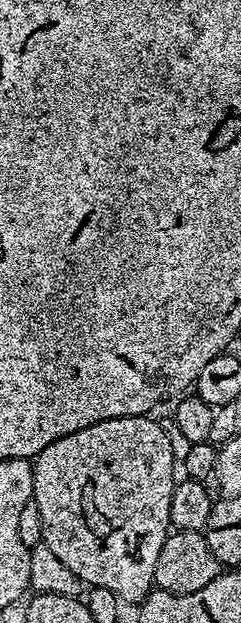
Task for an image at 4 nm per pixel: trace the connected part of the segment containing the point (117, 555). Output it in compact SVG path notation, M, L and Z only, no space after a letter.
M149 415L125 416L124 418L112 418L104 422L96 422L84 430L76 430L76 434L68 434L56 442L52 442L52 446L45 448L32 460L34 465L34 499L32 503L40 510L42 542L46 543L49 550L52 550L52 553L56 554L60 561L78 576L83 585L90 588L112 590L112 594L116 594L119 601L126 603L127 600L128 603L134 604L133 606L141 605L142 601L155 587L156 558L160 558L160 550L172 531L170 507L172 506L172 494L176 483L176 475L174 476L174 444L170 441L169 434L156 421L150 419L154 418Z

